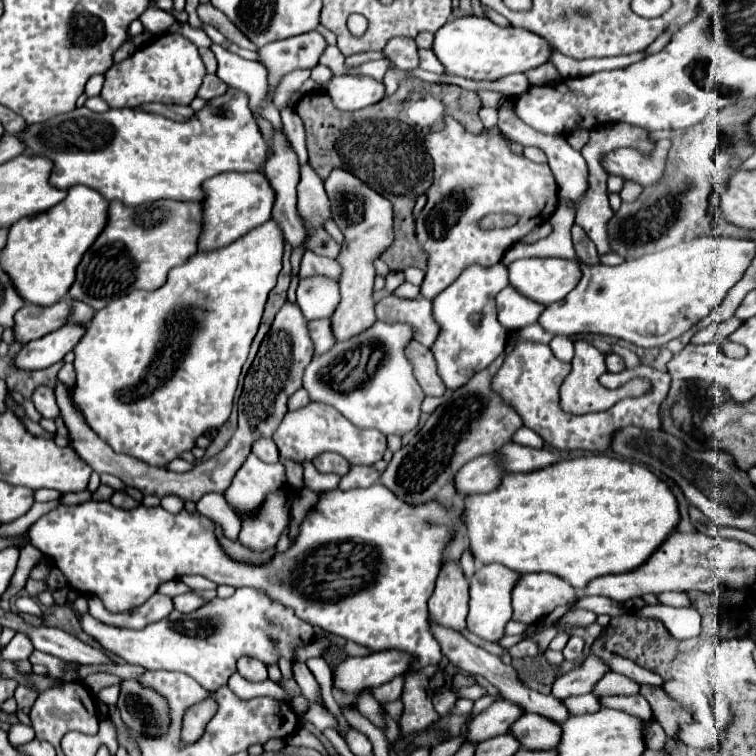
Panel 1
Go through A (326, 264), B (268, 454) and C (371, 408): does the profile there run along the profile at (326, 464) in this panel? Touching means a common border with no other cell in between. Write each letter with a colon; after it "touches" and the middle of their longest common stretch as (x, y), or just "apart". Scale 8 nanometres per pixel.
A: apart
B: apart
C: apart

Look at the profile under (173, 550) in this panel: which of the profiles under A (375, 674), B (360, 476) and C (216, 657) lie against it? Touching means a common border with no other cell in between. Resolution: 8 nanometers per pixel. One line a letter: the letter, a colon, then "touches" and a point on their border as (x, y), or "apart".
A: touches (398, 650)
B: touches (357, 487)
C: touches (279, 602)

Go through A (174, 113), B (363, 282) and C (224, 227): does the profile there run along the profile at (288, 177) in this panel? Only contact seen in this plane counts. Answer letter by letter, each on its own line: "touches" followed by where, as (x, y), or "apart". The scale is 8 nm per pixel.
A: apart
B: apart
C: touches (274, 194)

